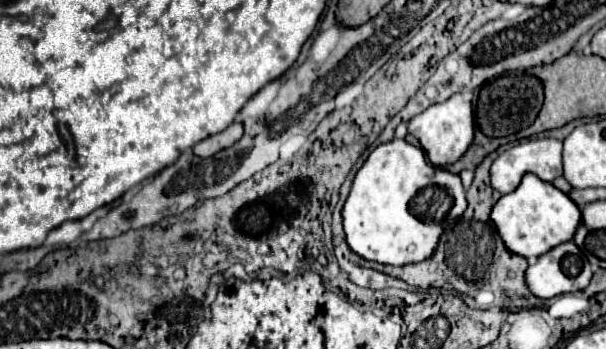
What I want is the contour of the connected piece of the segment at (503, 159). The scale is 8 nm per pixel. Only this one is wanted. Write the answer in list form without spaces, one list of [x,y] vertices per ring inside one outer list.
[[[546,137],[546,139],[530,139],[530,141],[524,141],[508,151],[504,151],[494,163],[492,163],[492,169],[490,169],[490,175],[492,175],[492,187],[496,191],[500,191],[502,195],[514,191],[522,177],[526,173],[534,173],[538,175],[540,179],[544,181],[554,181],[556,177],[562,177],[564,171],[562,171],[562,141],[558,139],[552,139],[552,137]]]

